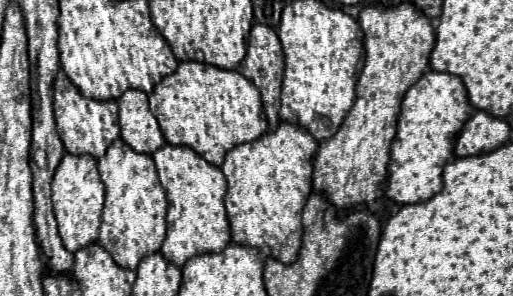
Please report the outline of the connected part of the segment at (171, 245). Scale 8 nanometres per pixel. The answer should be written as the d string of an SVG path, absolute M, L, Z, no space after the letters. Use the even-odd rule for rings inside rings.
M164 145L152 155L152 159L156 163L160 183L168 197L168 233L160 249L164 259L174 263L176 267L182 267L188 259L196 255L220 253L232 241L224 209L226 179L220 167L210 165L190 147Z

